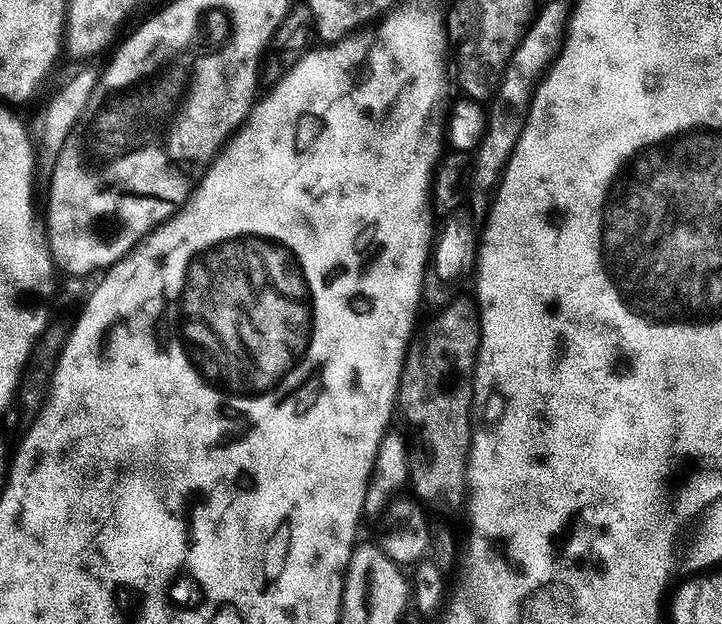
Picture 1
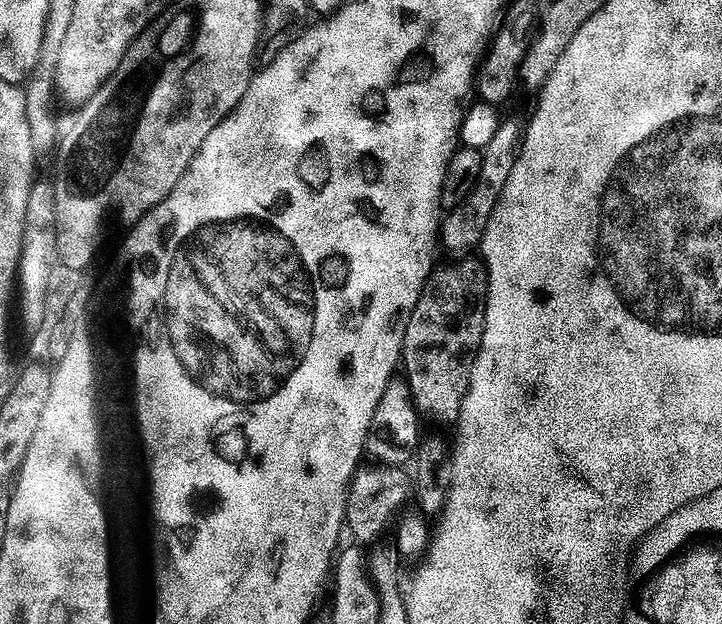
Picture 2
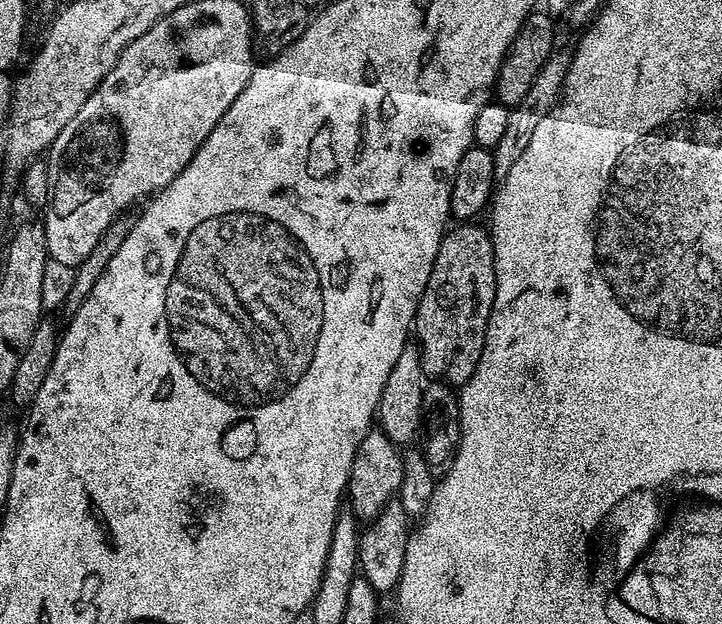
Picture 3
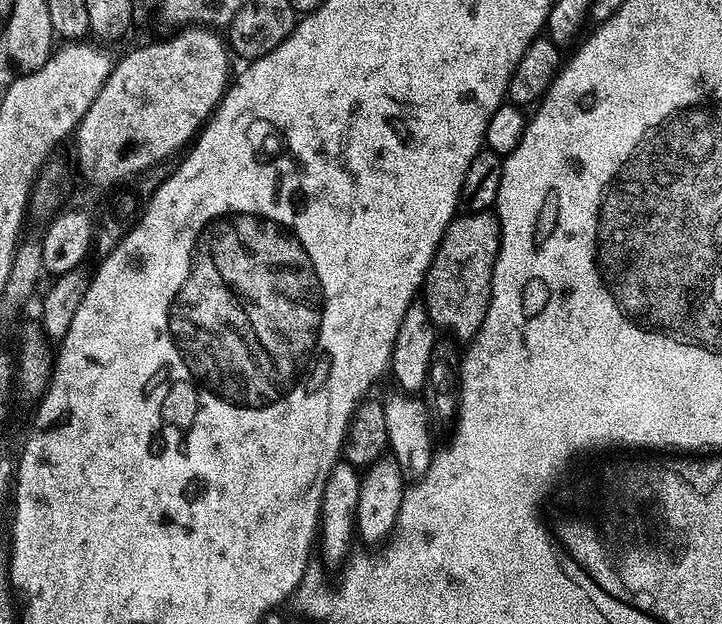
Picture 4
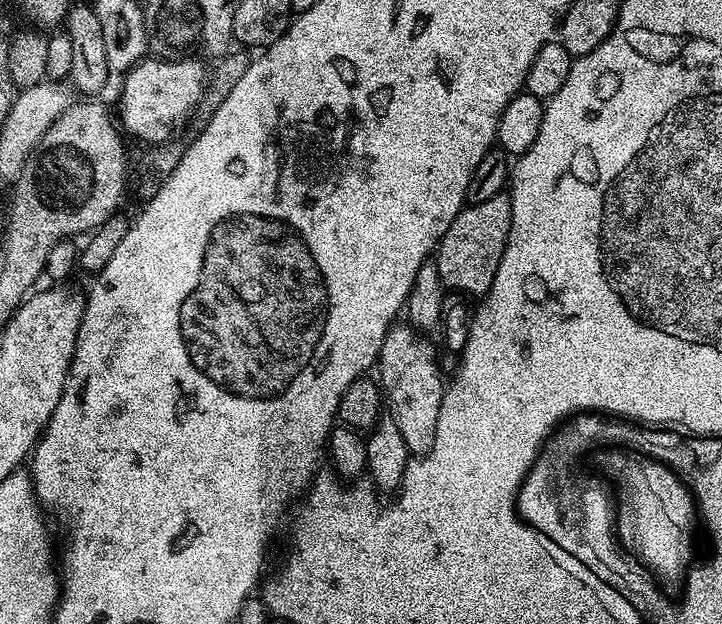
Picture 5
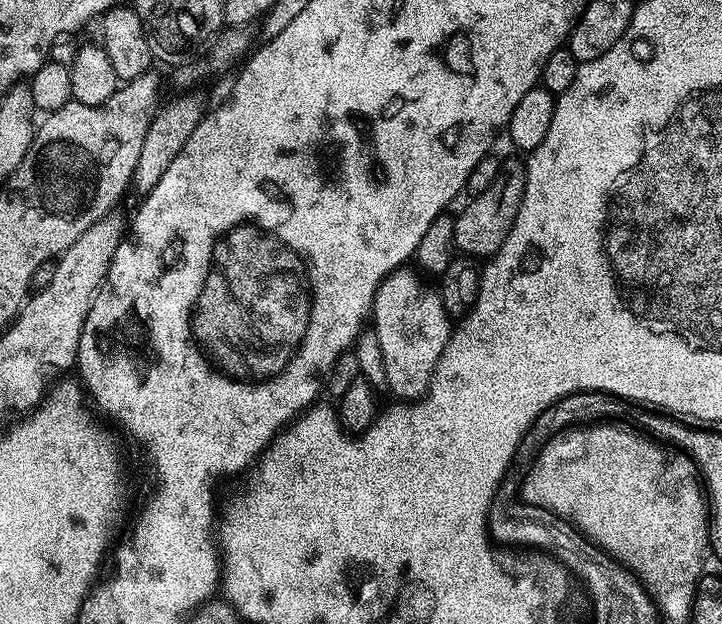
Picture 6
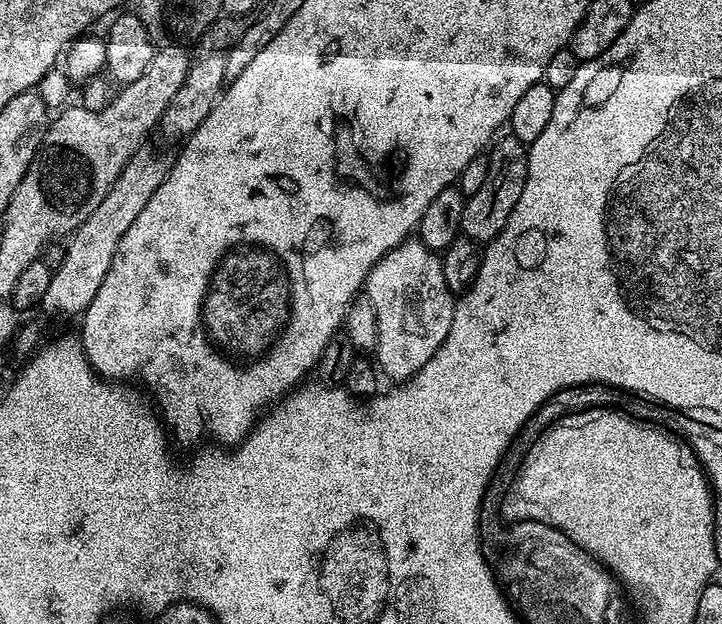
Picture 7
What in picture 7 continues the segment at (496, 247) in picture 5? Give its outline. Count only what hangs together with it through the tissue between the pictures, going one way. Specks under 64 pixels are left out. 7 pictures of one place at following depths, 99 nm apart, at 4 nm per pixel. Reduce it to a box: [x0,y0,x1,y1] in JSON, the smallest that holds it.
[460,135,528,242]

